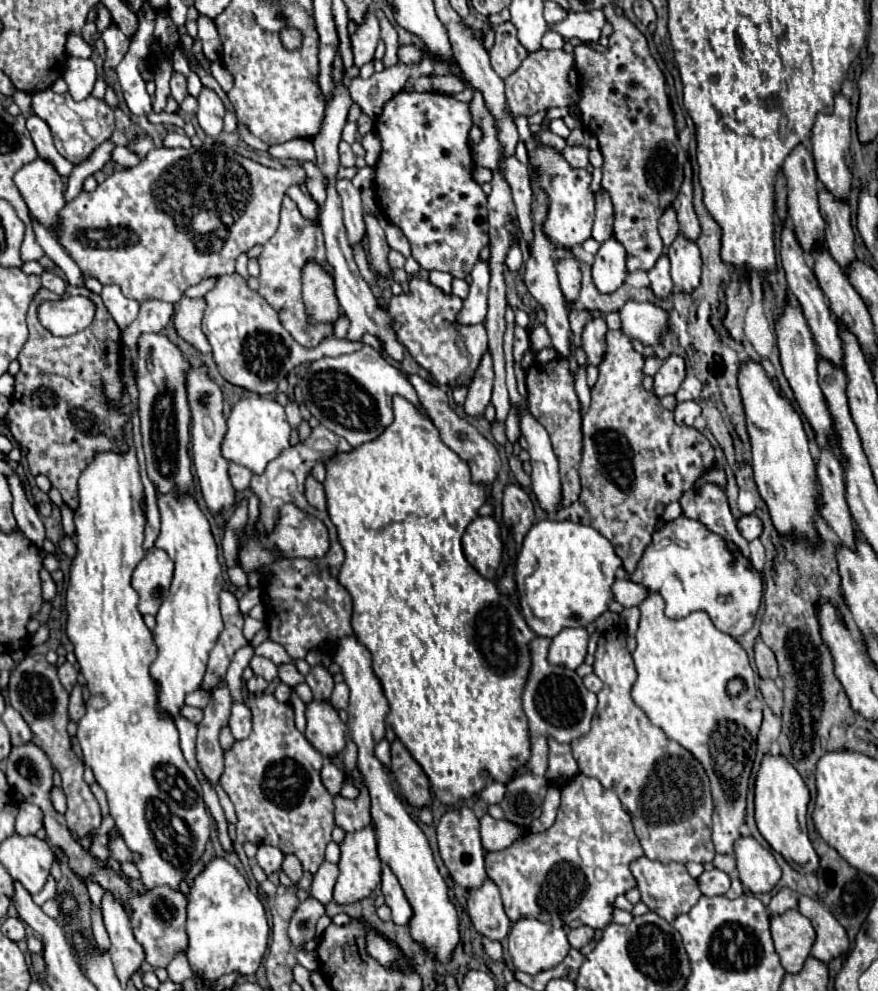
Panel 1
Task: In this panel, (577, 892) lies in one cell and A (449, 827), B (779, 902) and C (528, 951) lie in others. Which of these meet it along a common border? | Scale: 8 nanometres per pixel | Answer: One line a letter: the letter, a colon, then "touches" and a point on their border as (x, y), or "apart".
A: touches (484, 865)
B: apart
C: touches (535, 918)

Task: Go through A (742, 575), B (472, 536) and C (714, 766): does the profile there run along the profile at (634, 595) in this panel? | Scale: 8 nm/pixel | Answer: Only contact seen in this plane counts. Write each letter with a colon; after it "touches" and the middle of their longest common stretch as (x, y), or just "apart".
A: touches (640, 584)
B: apart
C: touches (644, 599)

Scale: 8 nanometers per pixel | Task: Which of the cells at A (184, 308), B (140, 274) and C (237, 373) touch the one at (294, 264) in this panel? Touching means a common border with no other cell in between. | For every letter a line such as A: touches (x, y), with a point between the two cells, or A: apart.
A: apart
B: touches (278, 221)
C: touches (285, 328)

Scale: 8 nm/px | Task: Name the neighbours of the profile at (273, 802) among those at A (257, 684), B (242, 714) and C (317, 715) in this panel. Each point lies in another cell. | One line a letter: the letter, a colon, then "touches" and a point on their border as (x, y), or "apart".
A: touches (255, 695)
B: touches (251, 719)
C: touches (313, 746)

